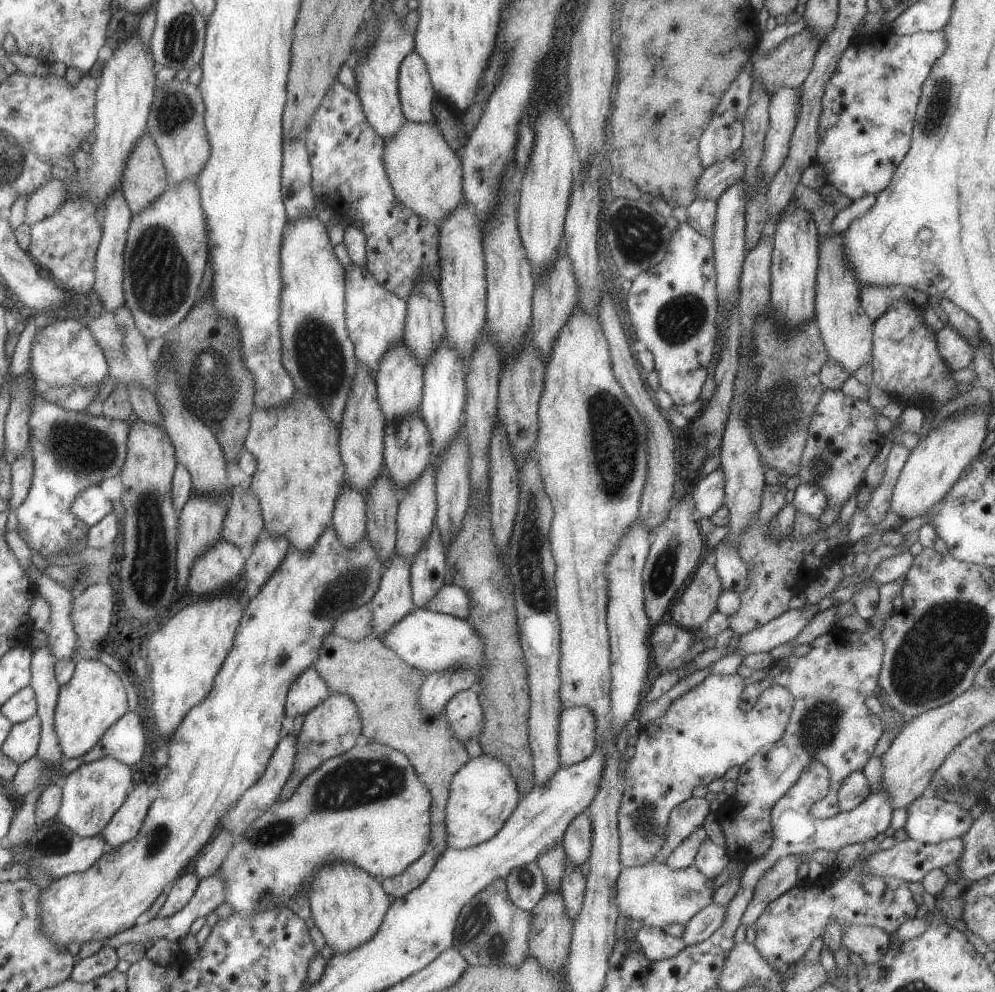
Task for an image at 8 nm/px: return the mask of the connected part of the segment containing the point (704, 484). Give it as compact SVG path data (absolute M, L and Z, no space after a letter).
M717 467L707 476L703 476L694 489L689 493L694 501L697 517L710 518L710 516L723 505L725 474Z

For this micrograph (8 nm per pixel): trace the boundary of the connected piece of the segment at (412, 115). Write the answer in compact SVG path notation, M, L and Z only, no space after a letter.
M415 50L409 52L397 70L399 104L406 120L417 124L434 124L431 102L434 90L427 67Z

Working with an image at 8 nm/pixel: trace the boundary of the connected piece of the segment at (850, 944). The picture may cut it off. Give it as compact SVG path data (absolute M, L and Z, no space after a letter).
M852 925L843 930L840 942L848 952L857 954L864 963L874 963L887 952L889 935L877 927Z

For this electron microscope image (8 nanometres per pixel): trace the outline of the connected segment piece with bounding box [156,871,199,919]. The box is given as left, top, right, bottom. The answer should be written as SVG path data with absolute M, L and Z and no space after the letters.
M181 872L169 892L164 894L166 899L156 912L156 916L162 919L179 912L190 901L198 882L199 878L195 876L195 872Z

